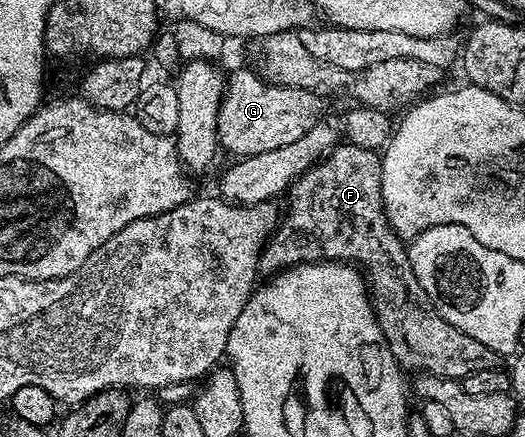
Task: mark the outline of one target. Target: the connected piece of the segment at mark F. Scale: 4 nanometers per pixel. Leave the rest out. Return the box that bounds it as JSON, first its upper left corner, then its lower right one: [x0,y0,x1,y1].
[259,143,503,379]

